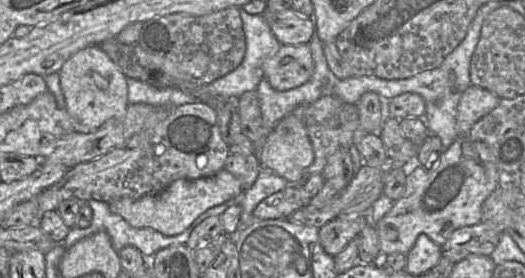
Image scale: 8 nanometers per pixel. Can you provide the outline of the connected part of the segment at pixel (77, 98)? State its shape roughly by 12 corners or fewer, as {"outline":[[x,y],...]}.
{"outline":[[99,47],[58,72],[65,109],[88,133],[128,106],[126,76]]}

